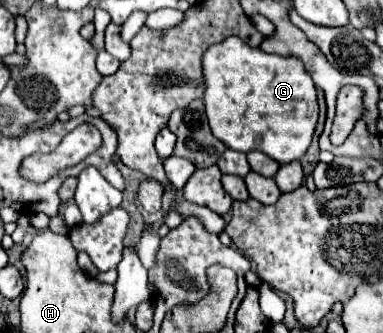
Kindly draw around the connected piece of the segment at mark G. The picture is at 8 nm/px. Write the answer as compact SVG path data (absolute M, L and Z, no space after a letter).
M231 36L203 54L205 114L217 140L237 152L259 150L279 164L299 160L313 138L317 124L315 84L297 58L283 58L251 48Z

